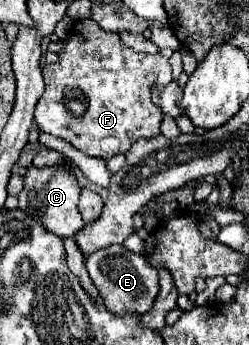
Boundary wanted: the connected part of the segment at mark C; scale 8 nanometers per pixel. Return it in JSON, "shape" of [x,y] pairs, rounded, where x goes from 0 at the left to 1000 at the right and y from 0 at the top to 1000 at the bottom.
{"shape":[[[173,484],[173,490],[108,490],[92,554],[76,559],[76,606],[157,641],[189,670],[237,681],[237,687],[293,687],[317,664],[333,664],[333,635],[309,606],[325,542],[309,536],[301,507],[285,490],[221,490],[221,484]]]}

